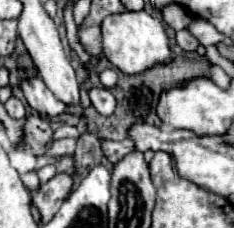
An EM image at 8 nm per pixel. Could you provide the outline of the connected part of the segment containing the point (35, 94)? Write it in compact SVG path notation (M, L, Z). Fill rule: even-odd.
M40 77L22 81L22 91L24 91L28 105L44 117L58 117L66 111L66 105L54 97L54 93L44 85Z

